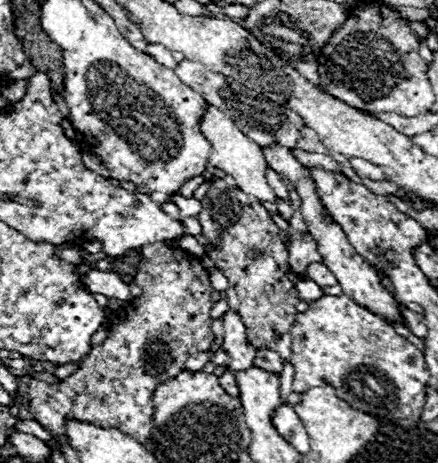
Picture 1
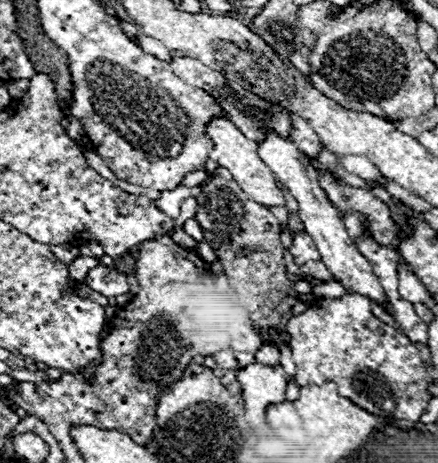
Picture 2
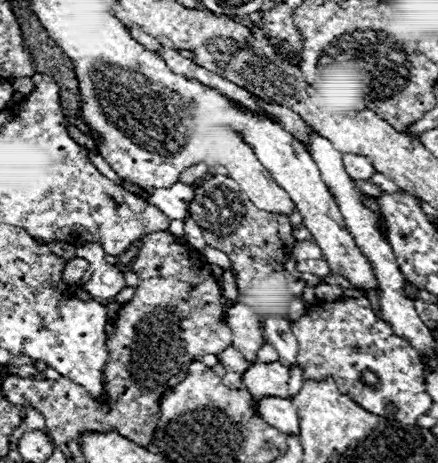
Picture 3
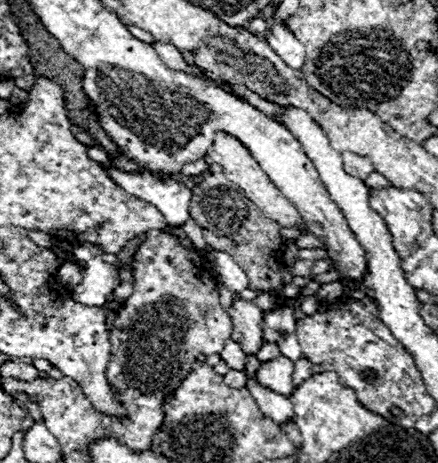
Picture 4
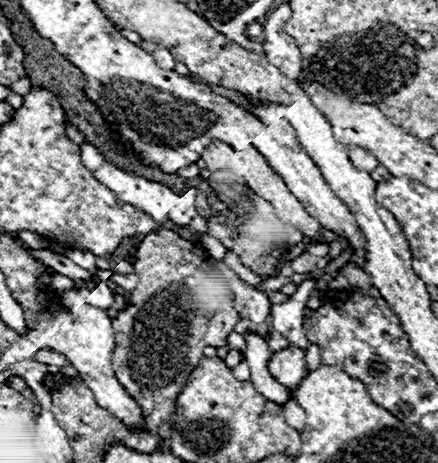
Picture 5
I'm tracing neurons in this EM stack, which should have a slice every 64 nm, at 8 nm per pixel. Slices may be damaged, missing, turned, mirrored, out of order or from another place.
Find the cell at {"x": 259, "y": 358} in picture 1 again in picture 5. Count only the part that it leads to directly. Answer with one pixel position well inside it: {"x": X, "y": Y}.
{"x": 277, "y": 342}

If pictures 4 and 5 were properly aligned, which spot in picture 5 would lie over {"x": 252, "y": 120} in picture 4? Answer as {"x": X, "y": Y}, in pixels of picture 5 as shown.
{"x": 246, "y": 126}

